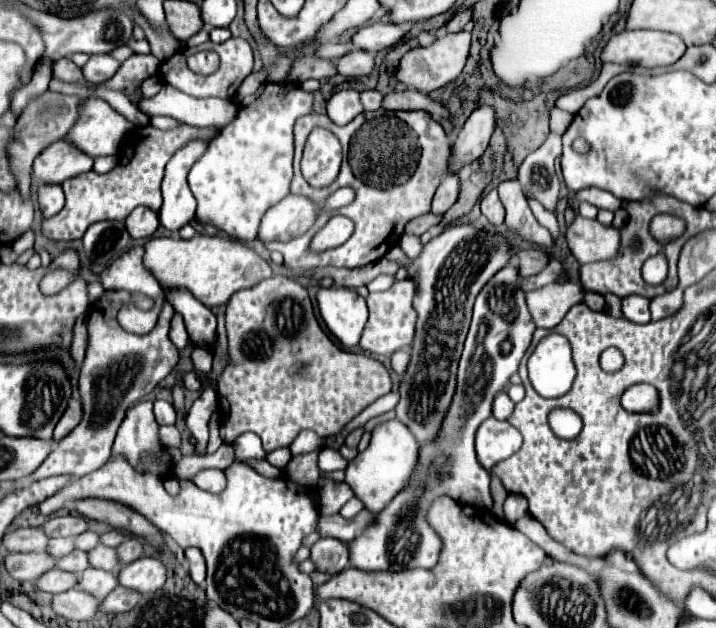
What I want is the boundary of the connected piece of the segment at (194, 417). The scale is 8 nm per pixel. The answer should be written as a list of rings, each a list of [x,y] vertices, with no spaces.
[[[210,385],[202,391],[202,395],[194,401],[186,415],[186,427],[194,435],[196,443],[196,455],[204,455],[206,443],[210,437],[210,417],[216,411],[218,405],[218,395]]]

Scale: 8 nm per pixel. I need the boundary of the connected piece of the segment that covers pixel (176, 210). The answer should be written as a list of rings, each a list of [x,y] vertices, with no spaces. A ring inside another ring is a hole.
[[[190,141],[170,159],[166,167],[166,177],[162,181],[164,203],[162,209],[158,211],[158,217],[164,229],[172,233],[180,231],[194,219],[196,201],[188,189],[186,175],[194,165],[194,161],[206,151],[206,145],[208,145],[206,141]]]

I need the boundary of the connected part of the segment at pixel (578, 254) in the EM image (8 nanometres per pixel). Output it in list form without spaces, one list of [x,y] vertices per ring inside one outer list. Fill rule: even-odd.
[[[580,215],[566,231],[566,239],[578,263],[610,261],[620,249],[620,231],[616,227],[606,227],[600,221],[584,219]]]

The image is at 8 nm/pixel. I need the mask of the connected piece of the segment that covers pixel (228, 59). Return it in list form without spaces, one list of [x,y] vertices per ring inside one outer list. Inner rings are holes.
[[[228,39],[220,45],[212,43],[212,41],[206,41],[198,47],[184,47],[184,51],[178,51],[174,53],[170,59],[166,59],[162,65],[160,65],[160,77],[166,85],[172,85],[174,89],[186,93],[186,95],[192,95],[192,97],[228,97],[232,99],[236,95],[236,89],[240,87],[240,83],[244,81],[244,77],[250,74],[252,71],[252,49],[250,44],[244,39]],[[198,51],[216,51],[220,55],[220,67],[218,71],[214,71],[212,75],[196,75],[194,71],[188,69],[186,65],[186,59]]]

